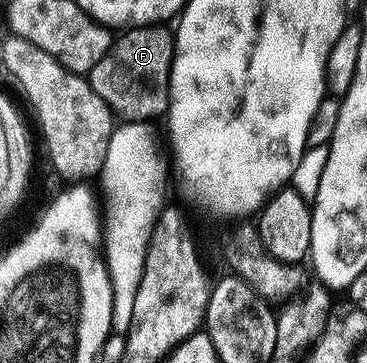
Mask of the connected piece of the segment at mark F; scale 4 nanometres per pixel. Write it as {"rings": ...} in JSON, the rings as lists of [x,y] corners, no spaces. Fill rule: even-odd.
{"rings":[[[158,24],[155,26],[135,26],[124,31],[125,34],[120,38],[120,36],[114,37],[113,44],[110,46],[108,52],[103,56],[103,60],[99,60],[99,64],[95,64],[95,68],[91,68],[88,72],[89,83],[91,88],[95,88],[95,92],[101,97],[104,102],[109,105],[110,110],[113,111],[114,115],[118,119],[124,120],[129,124],[141,124],[146,120],[153,120],[149,118],[157,118],[166,113],[169,109],[169,77],[171,76],[171,68],[173,67],[173,40],[175,37],[174,31],[170,29],[168,25]]]}

